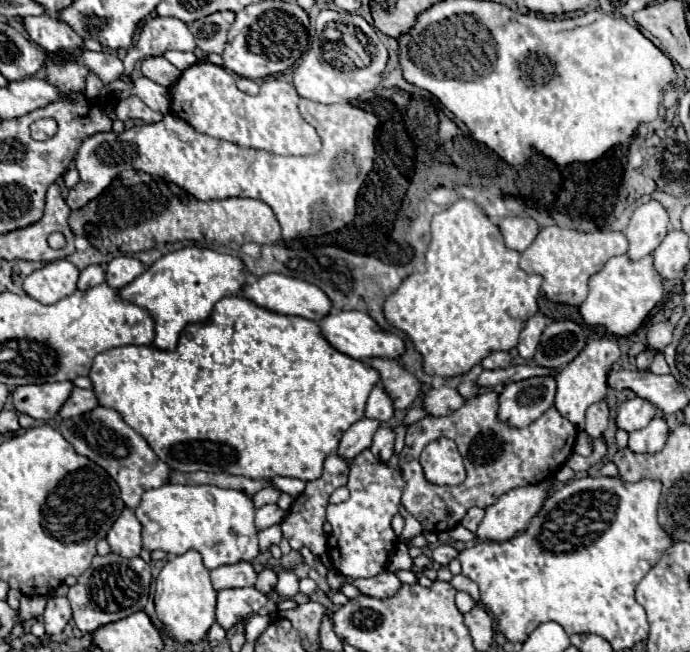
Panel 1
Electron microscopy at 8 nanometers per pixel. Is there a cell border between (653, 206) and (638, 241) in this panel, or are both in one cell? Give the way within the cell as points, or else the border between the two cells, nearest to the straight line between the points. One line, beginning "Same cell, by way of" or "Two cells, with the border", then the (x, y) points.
Same cell, by way of (647, 224)

